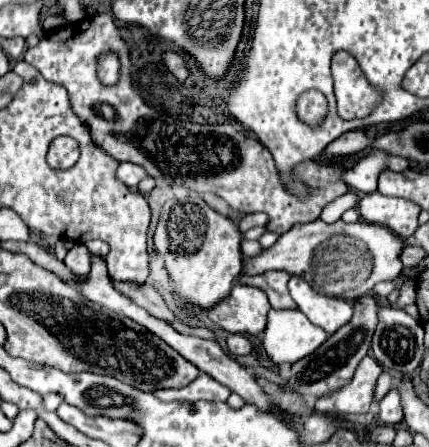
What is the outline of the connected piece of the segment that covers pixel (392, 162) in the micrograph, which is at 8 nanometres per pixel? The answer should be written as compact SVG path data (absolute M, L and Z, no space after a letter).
M373 149L365 155L353 169L345 171L345 181L357 193L373 193L377 189L377 179L383 171L405 171L409 163L397 155L389 155L389 151Z

